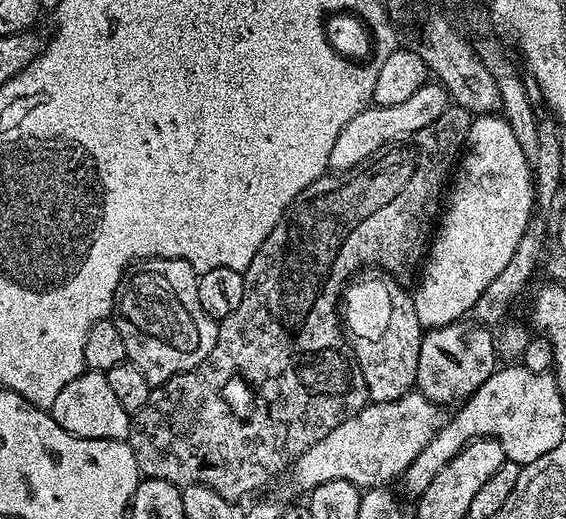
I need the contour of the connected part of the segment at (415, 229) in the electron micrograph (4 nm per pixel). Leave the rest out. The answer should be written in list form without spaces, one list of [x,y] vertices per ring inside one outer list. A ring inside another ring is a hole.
[[[449,105],[442,113],[442,117],[438,117],[438,121],[430,121],[430,125],[425,125],[423,129],[418,129],[413,135],[409,135],[407,139],[389,143],[388,146],[378,149],[378,153],[366,157],[366,161],[362,161],[357,167],[351,167],[349,171],[326,173],[318,181],[306,185],[306,189],[302,189],[302,193],[298,193],[298,197],[293,201],[291,207],[286,209],[286,213],[278,221],[278,225],[274,225],[270,237],[266,237],[266,241],[262,241],[262,249],[258,249],[258,253],[254,253],[254,261],[250,261],[250,265],[243,272],[242,302],[238,305],[238,309],[234,309],[234,313],[230,313],[230,317],[219,320],[216,328],[214,349],[210,349],[210,353],[206,353],[206,357],[194,369],[178,373],[164,383],[153,386],[146,405],[142,405],[142,409],[138,409],[132,415],[132,428],[126,442],[132,448],[134,461],[138,465],[141,476],[149,479],[170,481],[175,487],[181,489],[201,483],[210,489],[214,489],[222,497],[240,501],[243,500],[243,495],[248,495],[251,491],[258,490],[259,487],[264,486],[270,479],[274,478],[279,467],[285,466],[284,468],[287,468],[295,462],[299,455],[306,453],[310,449],[310,445],[322,441],[322,437],[326,437],[326,433],[331,433],[333,429],[338,429],[338,425],[342,425],[342,421],[354,417],[363,407],[368,406],[370,402],[368,386],[362,377],[360,368],[356,366],[350,354],[350,348],[346,342],[342,326],[340,310],[344,289],[348,286],[353,276],[360,273],[355,273],[355,271],[362,270],[364,266],[372,267],[377,263],[384,270],[381,272],[392,277],[408,275],[412,270],[415,272],[421,266],[426,255],[426,248],[430,243],[430,236],[434,231],[434,224],[442,211],[442,200],[446,195],[446,184],[449,182],[450,176],[453,174],[454,168],[457,166],[467,144],[473,118],[474,116],[466,109]],[[237,376],[251,386],[253,392],[258,396],[259,402],[260,399],[264,402],[264,407],[268,410],[268,416],[264,419],[264,427],[266,430],[273,431],[276,434],[276,443],[268,443],[265,447],[256,447],[249,455],[244,455],[243,451],[244,442],[247,441],[248,435],[240,428],[241,420],[230,414],[223,397],[225,385],[237,378]]]

